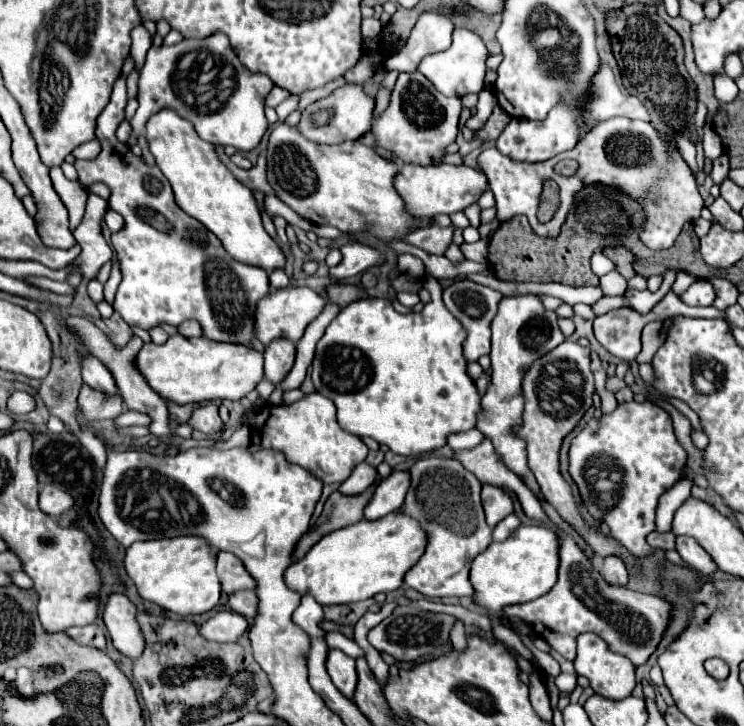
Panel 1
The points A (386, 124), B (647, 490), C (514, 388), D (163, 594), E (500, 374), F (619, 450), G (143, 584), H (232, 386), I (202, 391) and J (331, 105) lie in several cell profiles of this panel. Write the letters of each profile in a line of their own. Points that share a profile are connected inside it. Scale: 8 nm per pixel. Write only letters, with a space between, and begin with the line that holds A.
A
B F
C E
D G
H I
J

